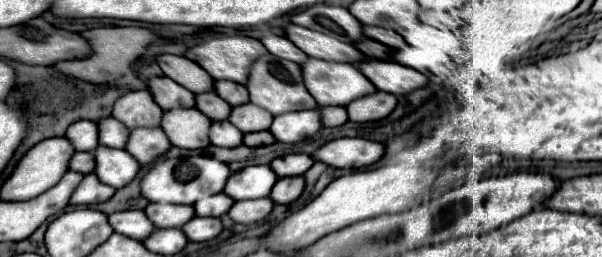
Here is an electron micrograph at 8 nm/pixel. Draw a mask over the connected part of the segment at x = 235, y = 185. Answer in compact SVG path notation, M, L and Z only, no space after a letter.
M247 166L239 172L233 172L227 178L223 192L233 200L265 198L271 192L271 186L277 182L275 172L269 166Z

